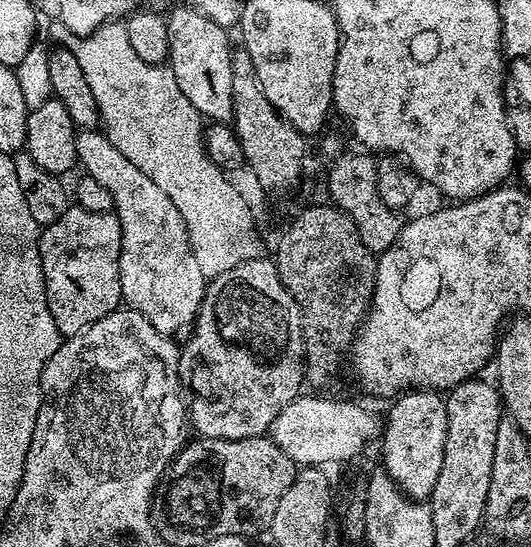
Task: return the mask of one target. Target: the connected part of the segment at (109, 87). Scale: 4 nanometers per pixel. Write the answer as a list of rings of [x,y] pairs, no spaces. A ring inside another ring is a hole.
[[[120,23],[103,25],[89,37],[76,37],[73,42],[70,48],[74,59],[78,59],[78,67],[82,67],[82,75],[86,75],[86,83],[90,83],[90,91],[94,91],[103,132],[110,143],[122,151],[122,155],[126,155],[139,171],[162,187],[171,202],[178,207],[202,275],[211,279],[230,271],[230,267],[238,267],[238,263],[246,263],[261,256],[260,233],[254,227],[253,217],[246,211],[237,192],[230,187],[225,173],[206,155],[205,122],[194,103],[182,95],[182,87],[178,87],[178,79],[174,79],[171,68],[142,63],[142,59],[138,59],[137,53],[130,48],[130,39],[126,39],[126,31]]]

